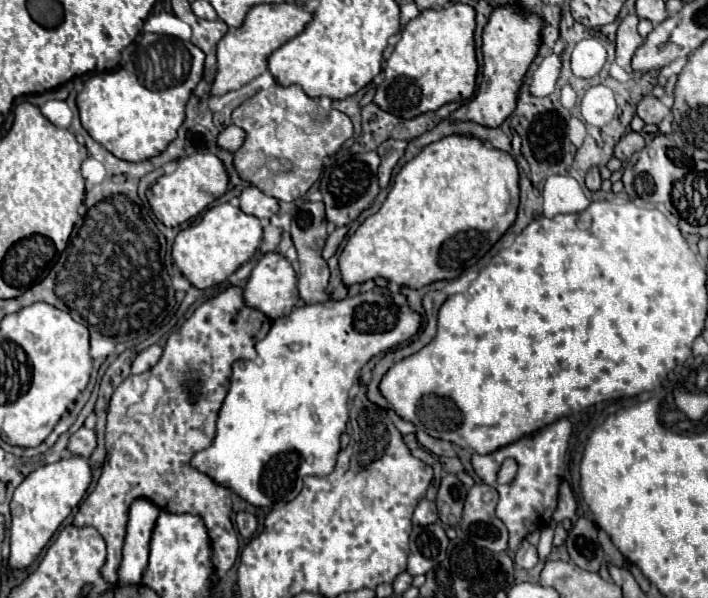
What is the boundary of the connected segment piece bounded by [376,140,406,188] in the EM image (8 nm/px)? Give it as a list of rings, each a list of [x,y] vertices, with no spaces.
[[[386,140],[386,144],[378,146],[378,156],[380,156],[380,168],[378,168],[378,180],[380,180],[380,188],[386,188],[390,184],[392,178],[392,170],[396,166],[396,162],[402,158],[406,150],[406,142],[404,140]]]

